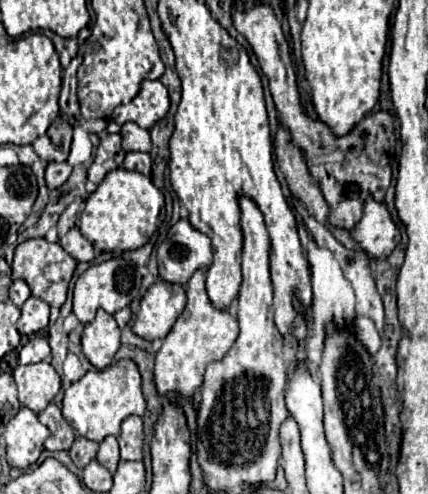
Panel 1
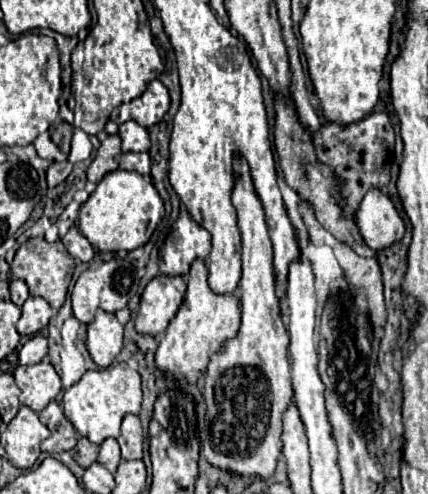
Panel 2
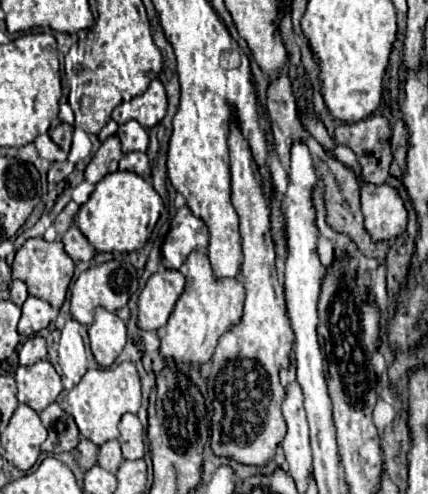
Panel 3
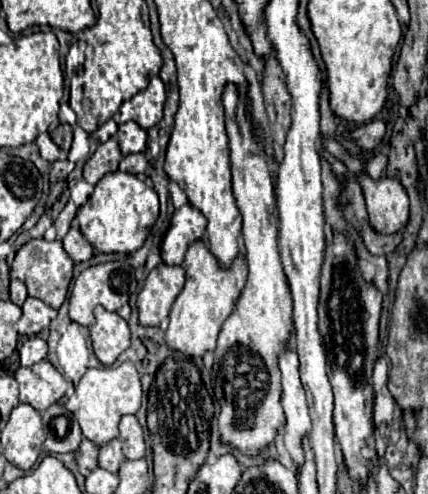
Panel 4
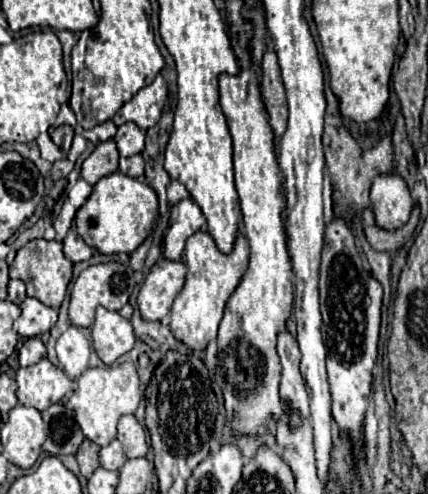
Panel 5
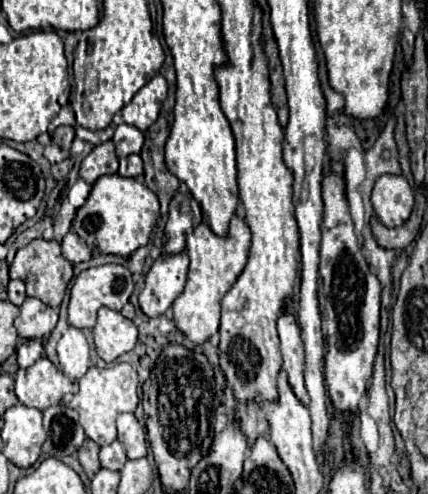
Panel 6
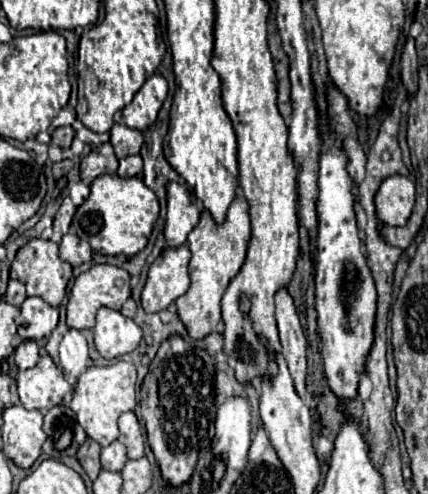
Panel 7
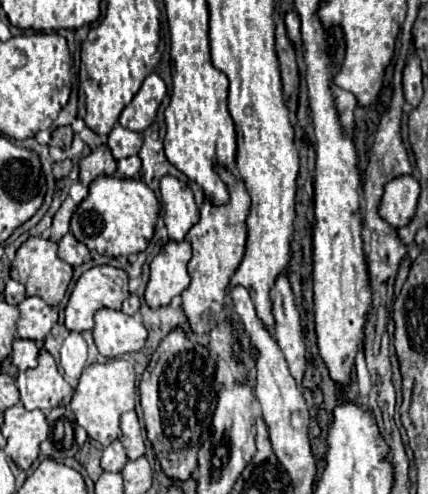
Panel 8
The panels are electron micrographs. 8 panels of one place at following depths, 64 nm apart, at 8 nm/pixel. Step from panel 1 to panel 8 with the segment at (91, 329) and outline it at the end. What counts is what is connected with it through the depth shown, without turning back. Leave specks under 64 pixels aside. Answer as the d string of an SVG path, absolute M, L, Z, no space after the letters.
M100 308L96 312L96 326L92 332L96 348L106 358L120 358L126 352L140 350L148 336L138 318L110 308Z

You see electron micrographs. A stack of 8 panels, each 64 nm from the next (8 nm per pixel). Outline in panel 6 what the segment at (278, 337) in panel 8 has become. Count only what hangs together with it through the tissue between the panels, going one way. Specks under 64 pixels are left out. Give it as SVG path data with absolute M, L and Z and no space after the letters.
M284 312L278 320L278 336L280 336L280 352L284 358L284 370L288 374L288 384L294 396L308 406L310 398L304 386L304 348L300 340L300 328L296 328L296 318Z

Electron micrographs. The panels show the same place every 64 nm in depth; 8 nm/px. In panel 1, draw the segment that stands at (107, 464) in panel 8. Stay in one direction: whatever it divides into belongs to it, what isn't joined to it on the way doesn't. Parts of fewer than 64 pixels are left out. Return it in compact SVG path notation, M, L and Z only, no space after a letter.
M108 436L100 442L100 450L98 450L98 456L96 460L106 466L112 474L116 472L116 466L118 466L118 460L120 460L120 454L118 454L118 440L116 436Z

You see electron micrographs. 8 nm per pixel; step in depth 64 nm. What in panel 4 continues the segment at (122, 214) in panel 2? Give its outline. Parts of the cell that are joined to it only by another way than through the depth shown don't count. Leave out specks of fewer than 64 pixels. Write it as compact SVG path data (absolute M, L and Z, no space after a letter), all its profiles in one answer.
M112 172L104 176L96 186L86 204L76 212L80 232L98 252L124 252L138 250L148 238L154 222L158 220L160 202L152 186L128 172Z

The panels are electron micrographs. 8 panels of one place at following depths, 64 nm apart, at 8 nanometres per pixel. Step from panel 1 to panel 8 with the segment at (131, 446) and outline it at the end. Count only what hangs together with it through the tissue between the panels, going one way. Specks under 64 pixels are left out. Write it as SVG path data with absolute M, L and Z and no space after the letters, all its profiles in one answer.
M124 412L120 418L120 428L122 428L122 438L120 442L124 444L128 458L136 460L140 456L144 456L144 438L142 438L142 428L140 422L136 418L136 412Z

